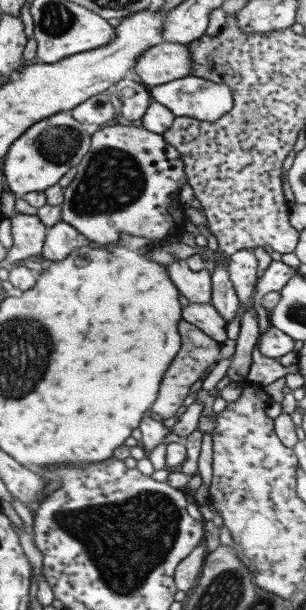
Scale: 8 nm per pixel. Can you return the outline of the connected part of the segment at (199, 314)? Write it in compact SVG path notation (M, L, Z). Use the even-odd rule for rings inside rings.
M189 303L180 307L180 319L194 325L202 333L221 344L226 341L226 321L209 303Z

